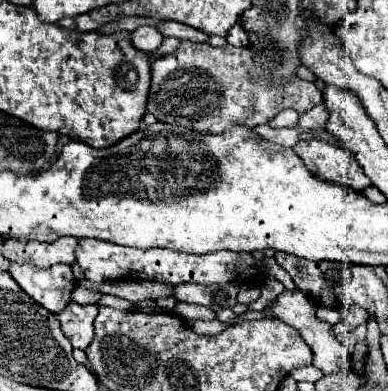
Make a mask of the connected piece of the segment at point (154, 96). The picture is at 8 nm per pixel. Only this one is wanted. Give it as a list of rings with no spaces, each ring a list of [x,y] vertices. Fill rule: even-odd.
[[[181,40],[179,48],[173,54],[153,58],[153,62],[151,62],[153,82],[151,82],[147,112],[151,112],[159,122],[177,124],[177,126],[185,126],[185,128],[189,126],[191,130],[197,130],[197,132],[219,134],[235,124],[249,126],[249,128],[253,128],[257,124],[267,124],[281,110],[287,110],[287,108],[293,108],[297,114],[303,114],[323,102],[321,90],[313,82],[305,82],[301,78],[291,80],[289,84],[285,84],[285,88],[275,88],[271,84],[257,84],[253,80],[253,64],[259,64],[259,58],[255,52],[251,52],[251,48],[235,48],[235,46],[213,48],[207,42],[195,44],[195,42]]]

